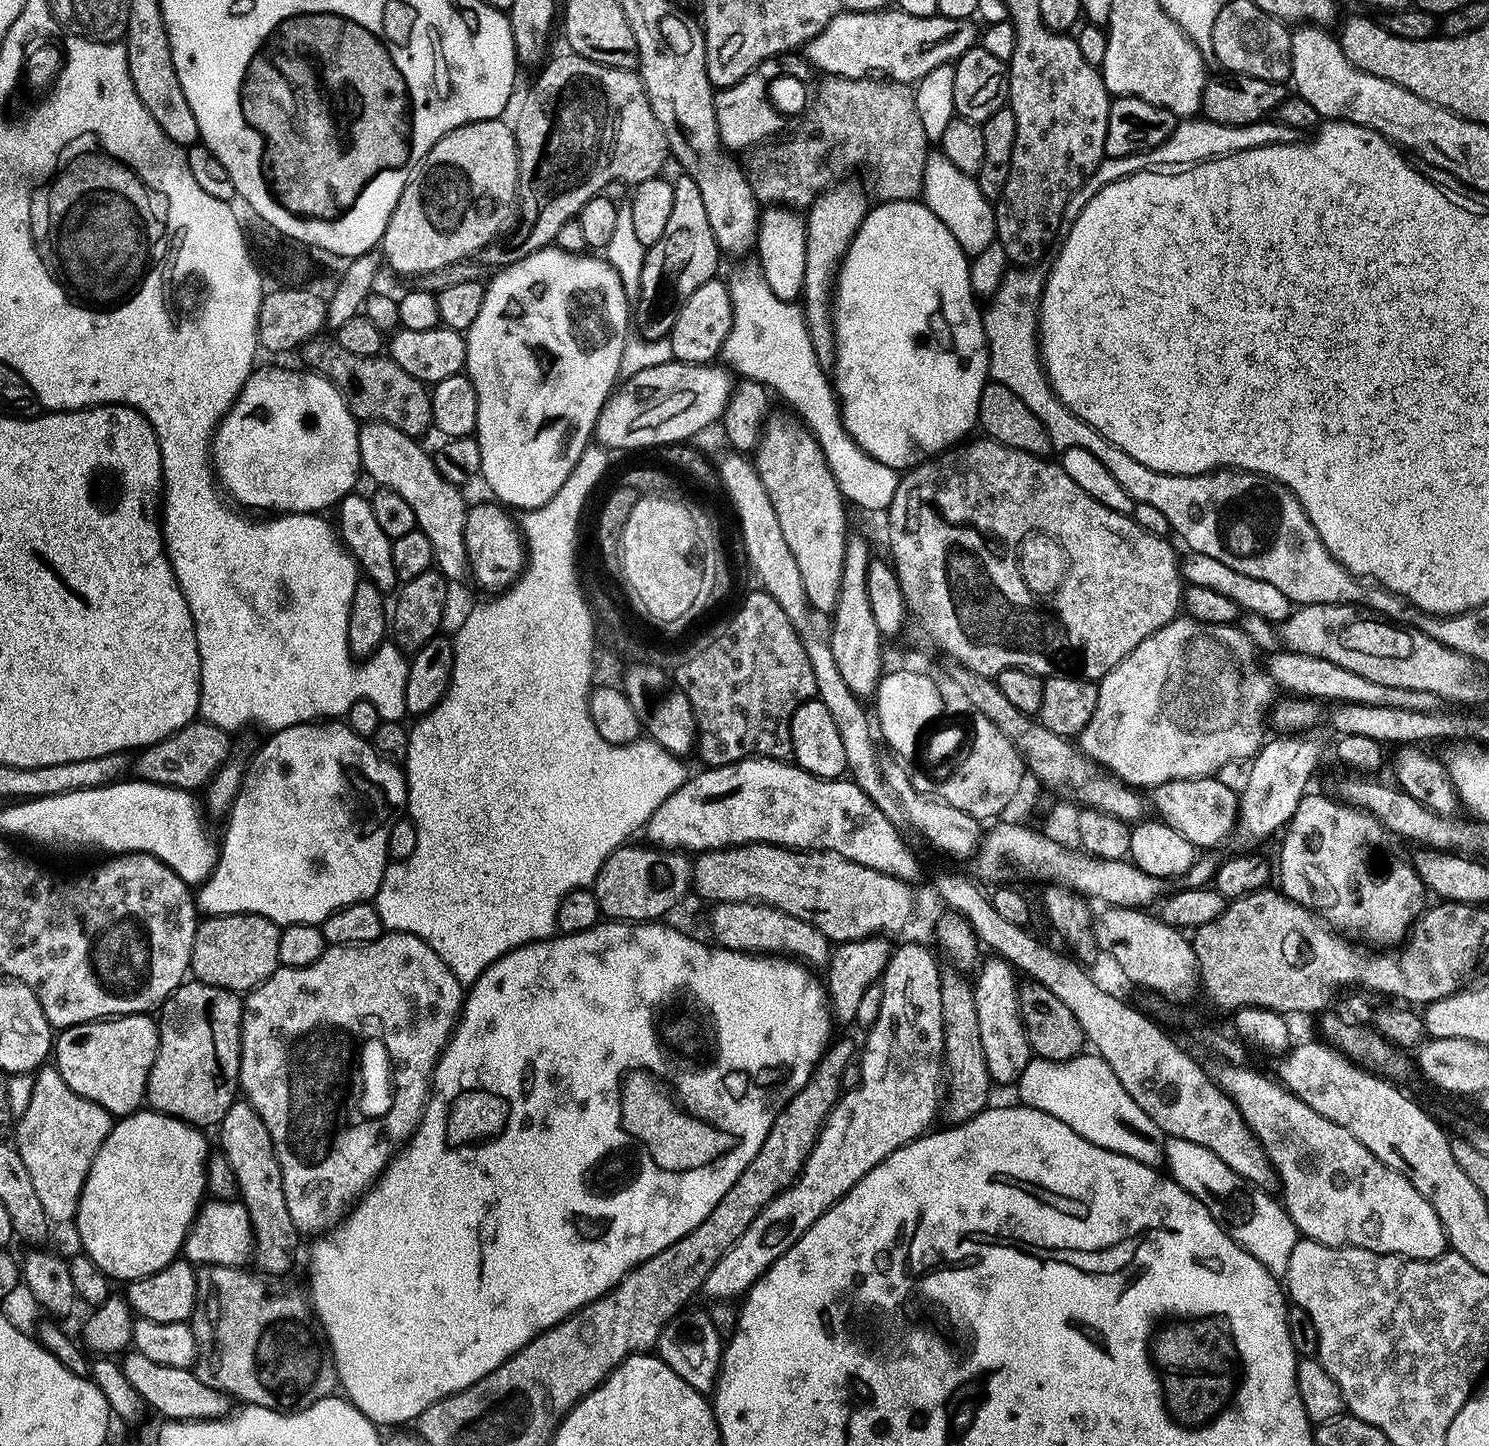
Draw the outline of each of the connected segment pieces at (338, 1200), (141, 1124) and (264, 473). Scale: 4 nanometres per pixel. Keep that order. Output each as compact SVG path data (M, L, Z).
M385 931L383 936L379 936L369 944L354 946L333 944L325 947L322 958L318 958L318 962L310 966L301 968L281 966L274 975L266 978L266 982L262 982L247 993L246 1011L240 1023L239 1091L269 1130L277 1162L281 1166L286 1207L300 1234L306 1232L320 1234L331 1229L349 1211L353 1201L377 1183L378 1177L387 1168L393 1156L412 1139L416 1127L420 1124L424 1107L428 1104L428 1093L436 1061L440 1059L444 1047L448 1045L448 1038L455 1030L457 1020L460 1019L460 1009L464 1007L465 995L465 989L458 982L458 978L454 978L450 966L446 966L446 962L442 962L442 958L438 958L438 954L434 954L434 950L429 944L422 942L422 938L405 932L390 931Z
M137 1110L131 1112L129 1116L119 1117L113 1123L110 1134L105 1136L102 1146L98 1150L98 1154L94 1158L94 1162L90 1166L86 1174L86 1180L80 1191L80 1201L76 1207L74 1217L74 1225L76 1224L76 1232L80 1235L80 1244L83 1255L90 1257L109 1278L117 1276L121 1282L130 1280L140 1280L143 1276L154 1274L158 1270L162 1270L166 1265L172 1263L181 1255L184 1240L188 1236L188 1228L192 1224L192 1219L200 1210L200 1205L206 1196L206 1165L210 1155L210 1147L208 1148L208 1140L201 1129L196 1128L192 1124L188 1124L178 1116L169 1116L164 1112L157 1110Z
M257 367L248 375L248 380L242 386L242 390L238 394L238 398L233 402L232 408L226 415L223 420L220 422L220 427L216 429L216 435L212 438L212 446L210 449L210 459L214 465L214 475L222 485L223 491L227 493L229 497L233 496L240 504L245 504L248 508L269 508L269 513L272 514L287 514L289 512L310 512L313 514L323 513L325 510L323 508L329 508L329 510L335 509L339 505L340 501L344 499L345 496L349 495L353 491L352 488L356 484L356 479L361 479L362 469L360 466L360 451L358 450L358 434L360 429L358 427L358 421L355 416L350 414L350 410L346 406L346 402L342 398L342 394L334 387L334 385L327 380L325 376L317 376L315 372L311 370L299 370L300 372L295 372L292 368L260 368Z

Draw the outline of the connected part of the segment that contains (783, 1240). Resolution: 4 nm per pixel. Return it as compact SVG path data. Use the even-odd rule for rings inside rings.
M904 944L901 946L901 948L897 947L895 951L893 951L892 957L888 959L888 965L886 966L886 970L884 971L884 975L882 977L881 1010L878 1012L877 1020L872 1024L871 1027L867 1029L866 1034L868 1034L868 1037L865 1038L864 1044L862 1040L862 1047L859 1049L858 1052L858 1064L860 1062L860 1081L858 1081L857 1084L854 1085L853 1088L850 1089L849 1092L846 1093L845 1096L842 1097L840 1101L837 1099L835 1103L833 1103L832 1110L831 1112L828 1113L827 1118L824 1119L824 1125L822 1125L822 1127L820 1128L820 1133L818 1134L818 1138L814 1142L814 1146L810 1150L810 1154L808 1155L808 1157L804 1159L804 1167L800 1169L799 1176L797 1176L796 1179L793 1180L790 1187L780 1191L780 1193L777 1194L776 1197L773 1200L771 1200L771 1202L769 1202L769 1204L766 1207L764 1207L764 1209L762 1209L761 1212L758 1213L755 1218L752 1219L752 1225L748 1227L748 1229L746 1229L742 1233L742 1235L736 1241L734 1241L733 1244L731 1244L731 1246L728 1248L728 1251L725 1252L724 1257L720 1259L718 1263L712 1267L712 1269L710 1270L710 1274L706 1277L702 1285L703 1295L706 1294L708 1296L713 1296L711 1299L716 1302L728 1302L731 1301L733 1298L736 1298L732 1296L737 1296L737 1298L743 1297L745 1293L747 1293L748 1289L751 1288L754 1281L756 1281L756 1279L758 1279L758 1277L760 1277L761 1274L765 1270L767 1270L767 1268L770 1267L770 1265L772 1265L775 1262L775 1260L778 1259L779 1256L781 1256L782 1254L786 1254L786 1250L790 1250L790 1246L794 1246L794 1242L798 1242L798 1238L802 1238L802 1234L805 1232L805 1230L807 1230L807 1228L809 1228L817 1220L817 1218L823 1214L823 1212L827 1208L833 1208L833 1206L835 1206L836 1203L838 1203L838 1201L840 1201L840 1199L843 1196L845 1196L845 1194L847 1194L847 1192L850 1191L851 1188L853 1188L853 1186L856 1185L856 1183L858 1183L859 1180L861 1180L864 1177L864 1175L866 1175L870 1170L874 1170L874 1166L878 1166L883 1160L885 1160L885 1158L888 1157L888 1155L891 1154L891 1152L893 1152L894 1150L898 1150L900 1147L903 1146L903 1144L909 1144L910 1141L917 1140L919 1136L925 1135L925 1133L927 1133L929 1129L933 1127L932 1119L934 1119L935 1116L937 1119L938 1113L941 1111L942 1108L942 1085L945 1083L946 1080L946 1073L944 1070L944 1019L942 1018L942 986L940 985L941 971L942 971L941 965L940 966L936 965L935 956L932 954L931 950L928 949L927 946L924 944Z

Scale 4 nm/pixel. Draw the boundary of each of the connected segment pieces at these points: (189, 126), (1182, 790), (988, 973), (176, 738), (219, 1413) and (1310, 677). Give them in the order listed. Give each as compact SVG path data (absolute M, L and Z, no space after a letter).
M126 40L128 50L128 69L134 82L134 90L150 110L150 118L158 122L162 134L181 146L191 146L200 140L198 122L194 122L194 114L190 110L190 102L186 102L186 94L182 94L182 82L178 82L178 74L174 70L172 51L168 40Z
M1199 776L1189 780L1170 780L1151 789L1150 804L1156 807L1156 812L1161 816L1163 823L1169 828L1178 830L1182 838L1186 838L1200 850L1212 850L1215 844L1220 844L1232 828L1237 827L1238 813L1240 811L1240 797L1237 789L1223 784L1212 776Z
M992 954L984 965L979 965L980 973L976 976L976 982L971 985L974 994L974 1010L978 1010L978 1035L982 1037L982 1054L986 1058L986 1070L990 1078L997 1084L1015 1085L1019 1081L1022 1070L1034 1058L1030 1042L1027 1040L1027 1032L1024 1029L1022 1014L1019 1010L1018 972L1002 957Z
M196 720L177 730L173 736L149 744L135 757L134 768L137 768L139 779L148 780L151 784L164 784L168 788L197 790L207 785L215 776L217 769L227 763L230 752L231 735L205 720Z
M135 1350L125 1353L120 1365L121 1372L134 1386L141 1401L162 1414L163 1419L169 1421L223 1419L231 1411L231 1397L206 1386L191 1369L162 1366L160 1363L151 1362L150 1358Z
M1281 650L1271 653L1270 660L1266 662L1266 671L1271 677L1274 684L1281 687L1284 691L1290 690L1291 695L1301 696L1304 698L1315 700L1336 700L1339 703L1362 704L1370 706L1395 706L1398 709L1418 710L1419 713L1436 713L1443 711L1444 701L1440 695L1432 694L1429 691L1410 690L1404 687L1382 686L1380 683L1374 683L1369 679L1362 678L1360 674L1351 673L1342 666L1337 666L1334 662L1326 659L1314 658L1312 655L1303 655L1301 652L1293 652L1291 650Z

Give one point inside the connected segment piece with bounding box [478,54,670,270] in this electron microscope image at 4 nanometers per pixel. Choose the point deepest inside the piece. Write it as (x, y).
(640, 153)

